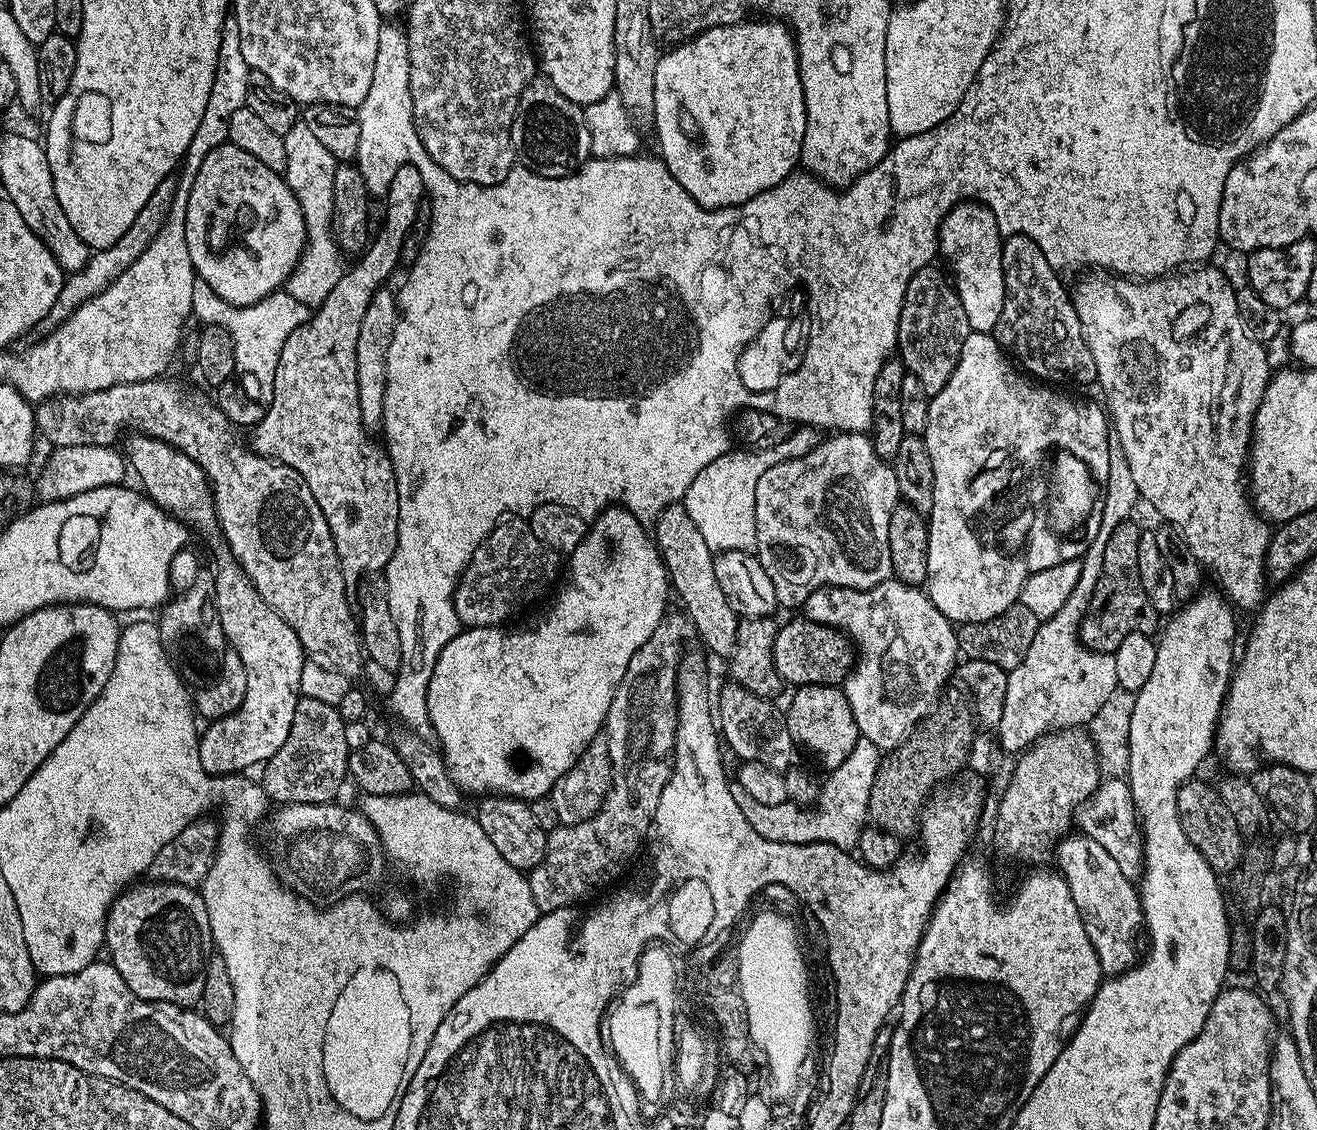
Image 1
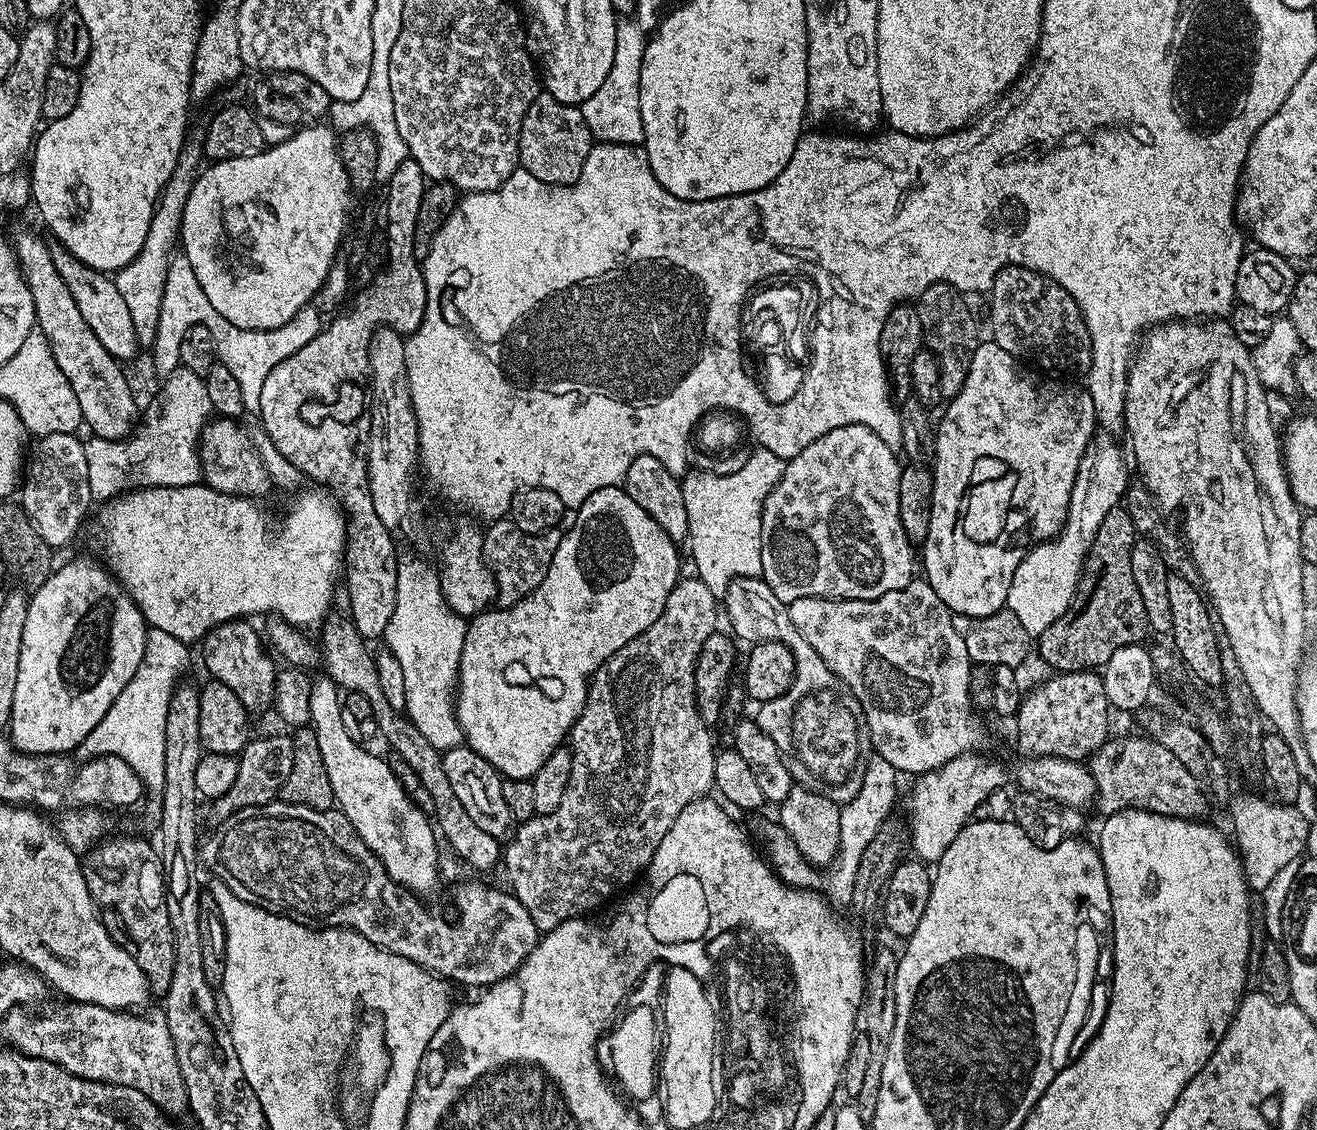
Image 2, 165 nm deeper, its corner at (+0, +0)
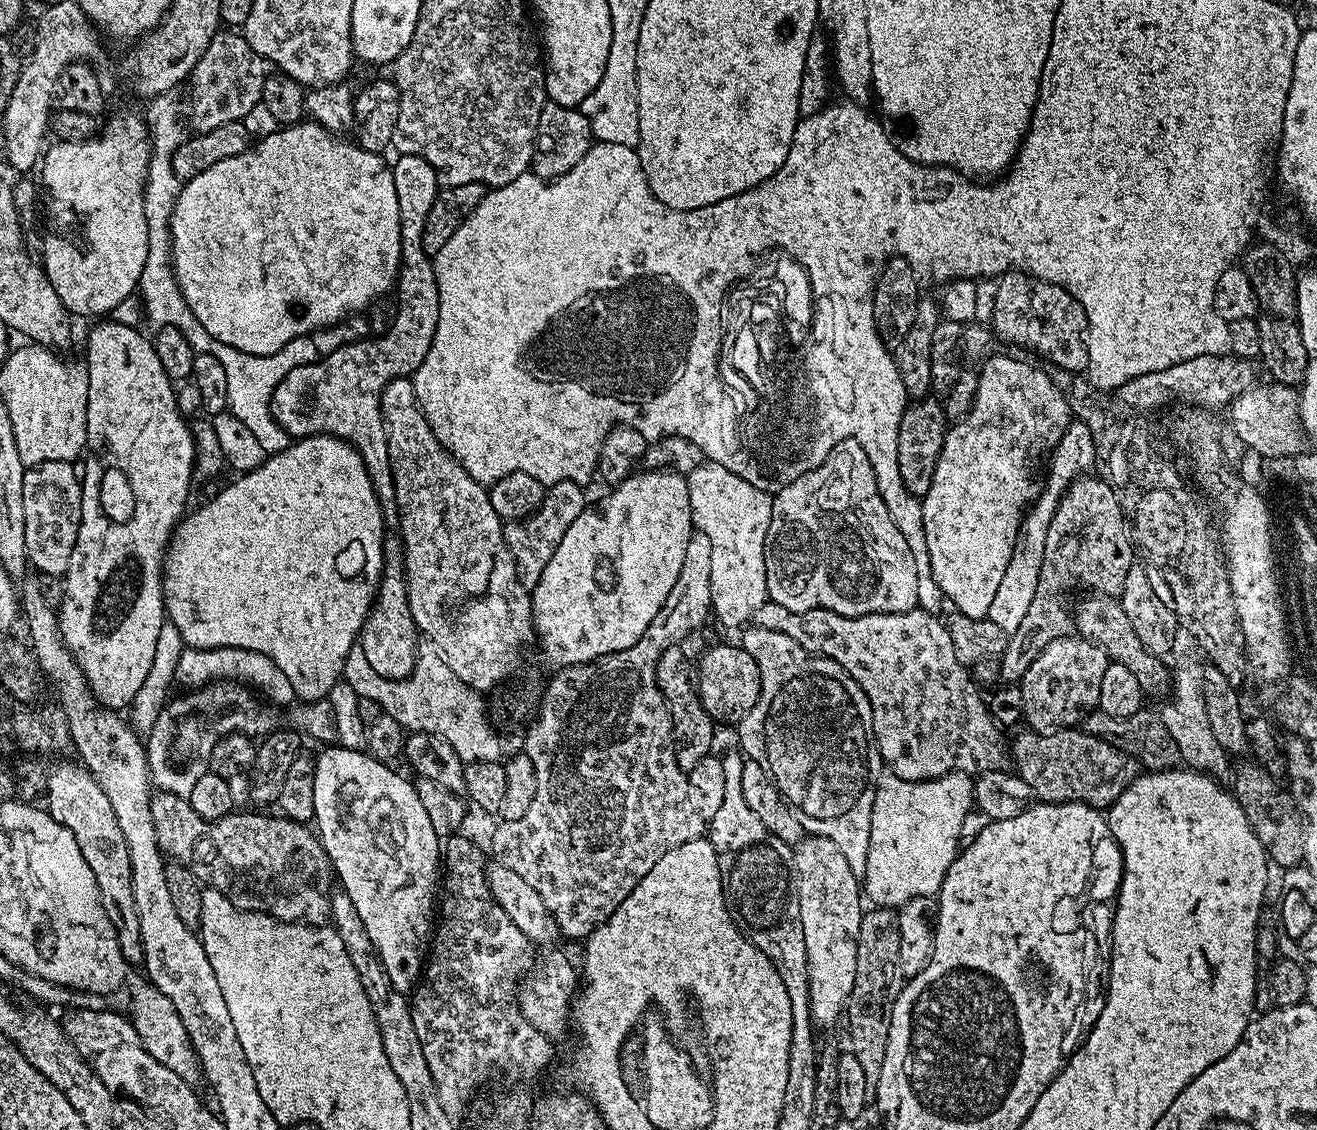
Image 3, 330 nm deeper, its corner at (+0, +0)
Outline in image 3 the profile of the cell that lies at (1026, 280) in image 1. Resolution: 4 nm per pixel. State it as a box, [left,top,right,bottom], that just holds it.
[990,270,1088,373]

